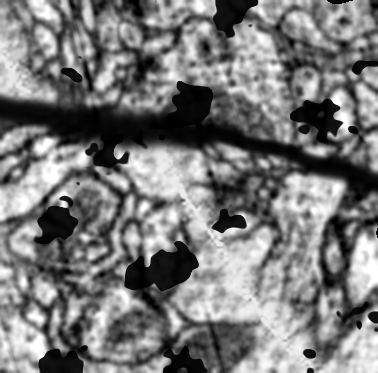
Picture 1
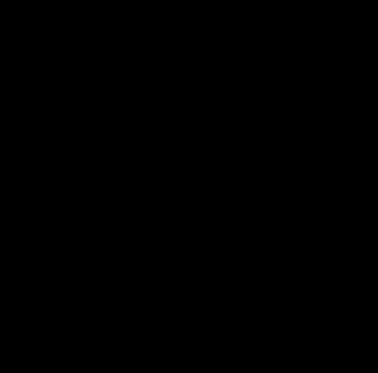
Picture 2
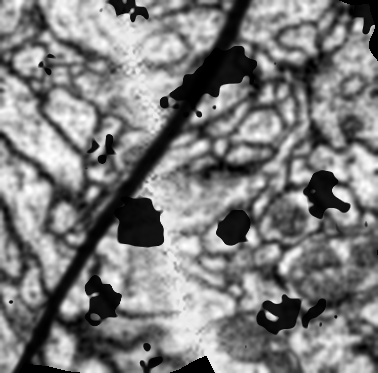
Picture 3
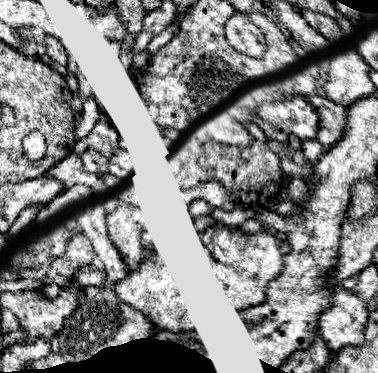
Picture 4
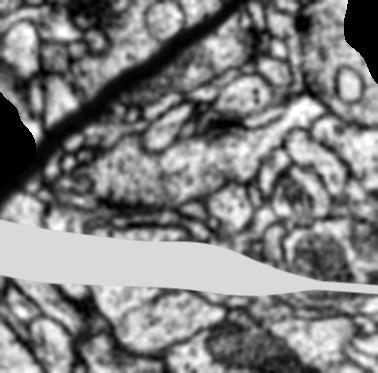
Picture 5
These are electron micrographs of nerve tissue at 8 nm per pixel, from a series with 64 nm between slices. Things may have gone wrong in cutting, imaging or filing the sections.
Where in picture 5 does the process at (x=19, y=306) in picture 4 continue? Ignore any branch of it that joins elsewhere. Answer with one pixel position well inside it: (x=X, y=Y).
(x=317, y=342)

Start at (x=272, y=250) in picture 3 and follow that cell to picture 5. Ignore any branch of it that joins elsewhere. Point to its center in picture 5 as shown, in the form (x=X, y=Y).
(x=271, y=247)

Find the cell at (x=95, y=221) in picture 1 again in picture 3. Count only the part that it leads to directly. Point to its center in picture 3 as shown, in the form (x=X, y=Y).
(x=278, y=223)

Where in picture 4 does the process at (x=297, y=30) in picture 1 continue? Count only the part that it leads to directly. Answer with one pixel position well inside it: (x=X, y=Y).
(x=329, y=29)

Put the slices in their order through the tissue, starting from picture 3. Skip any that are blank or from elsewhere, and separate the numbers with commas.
3, 5, 4, 1

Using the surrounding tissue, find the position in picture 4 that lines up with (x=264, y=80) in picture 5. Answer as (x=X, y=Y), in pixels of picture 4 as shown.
(x=107, y=146)

